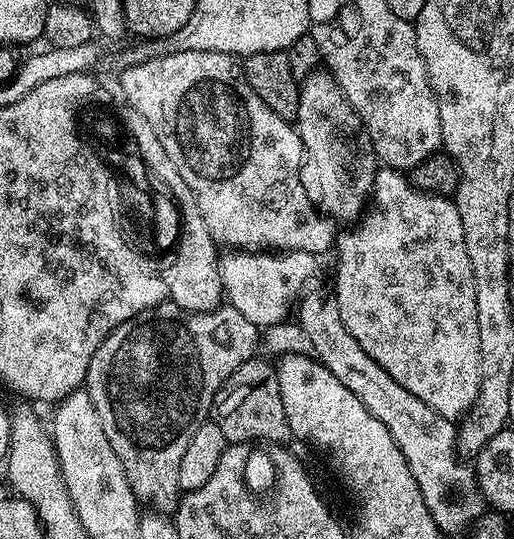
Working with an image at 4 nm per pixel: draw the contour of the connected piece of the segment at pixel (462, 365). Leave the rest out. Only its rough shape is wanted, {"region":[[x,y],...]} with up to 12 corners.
{"region":[[376,172],[337,312],[444,419],[481,380],[452,198]]}

